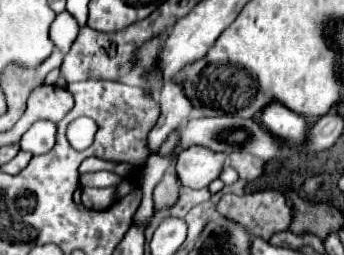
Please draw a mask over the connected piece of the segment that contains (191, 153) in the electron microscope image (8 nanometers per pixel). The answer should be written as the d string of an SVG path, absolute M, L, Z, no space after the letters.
M189 146L175 160L175 172L183 186L189 188L207 188L213 180L217 180L225 166L225 154L213 152L209 148Z

